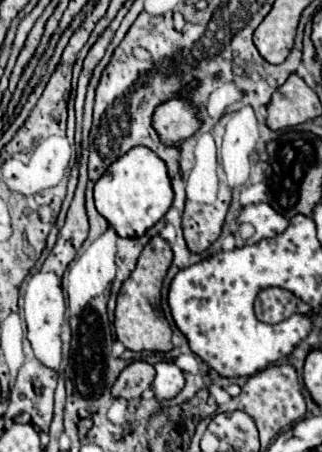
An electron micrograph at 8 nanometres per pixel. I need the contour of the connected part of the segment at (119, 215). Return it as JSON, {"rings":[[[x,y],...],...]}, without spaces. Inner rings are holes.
{"rings":[[[133,147],[95,183],[95,207],[121,237],[141,237],[171,207],[173,189],[167,165],[149,147]]]}

